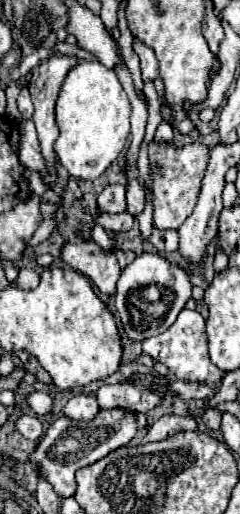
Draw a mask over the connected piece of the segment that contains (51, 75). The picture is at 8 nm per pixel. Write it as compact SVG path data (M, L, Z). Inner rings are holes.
M54 54L50 56L48 60L40 62L38 66L38 74L28 82L28 90L32 94L32 102L34 102L34 124L36 124L36 132L38 132L38 140L40 140L40 152L42 152L42 158L46 162L46 172L42 172L42 180L48 188L54 186L54 182L58 180L58 170L56 170L56 152L52 148L54 140L58 138L58 126L56 126L56 120L54 120L54 104L56 104L56 96L58 96L58 90L68 74L68 70L76 64L78 60L76 58L70 58L70 56L60 56L60 54Z

